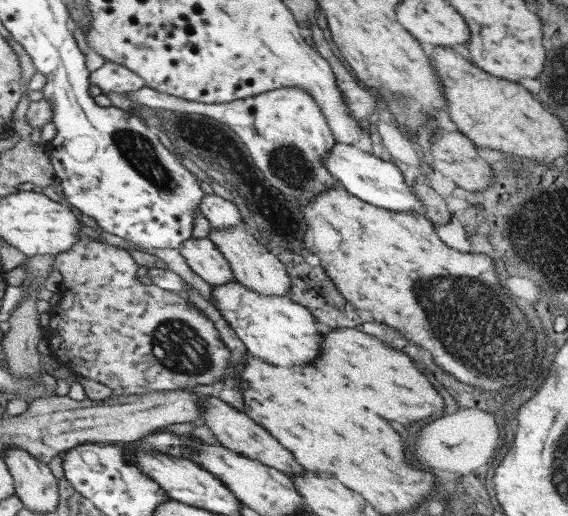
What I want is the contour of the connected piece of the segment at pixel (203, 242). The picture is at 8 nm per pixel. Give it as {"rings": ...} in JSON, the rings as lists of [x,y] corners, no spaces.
{"rings":[[[209,237],[187,239],[180,251],[187,264],[210,286],[226,285],[236,280],[231,262]]]}

